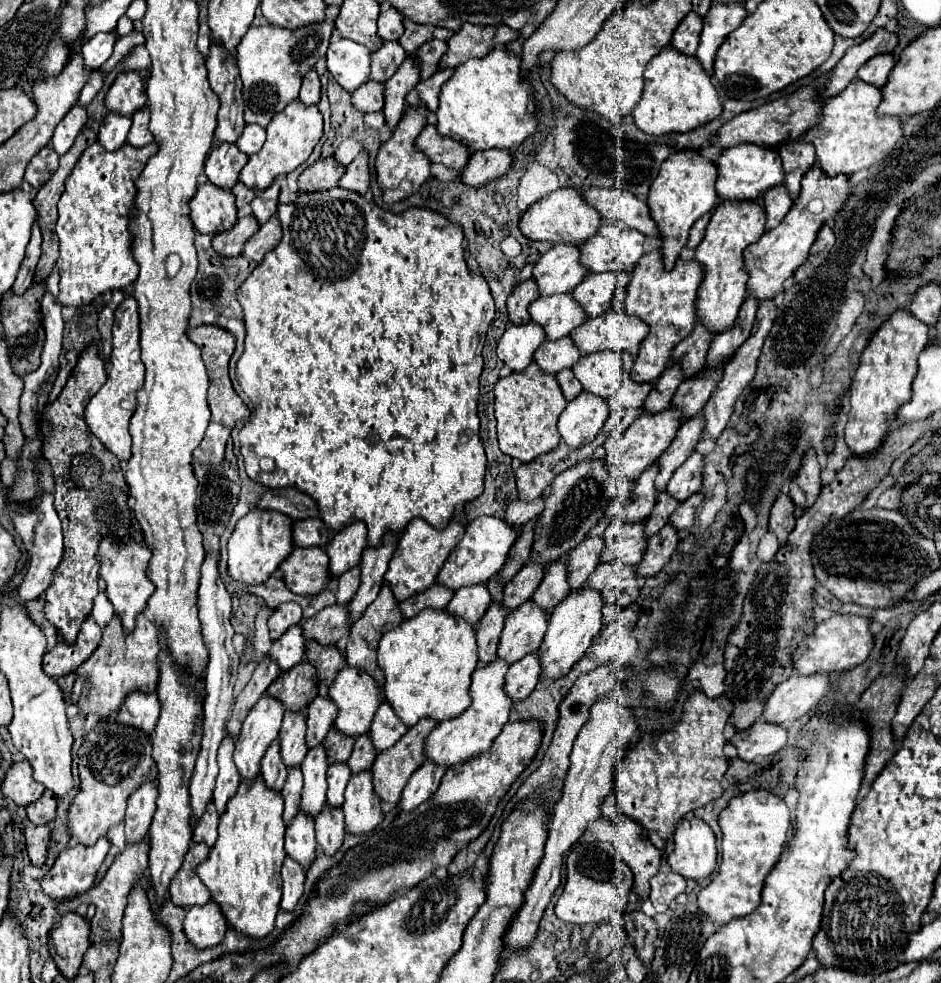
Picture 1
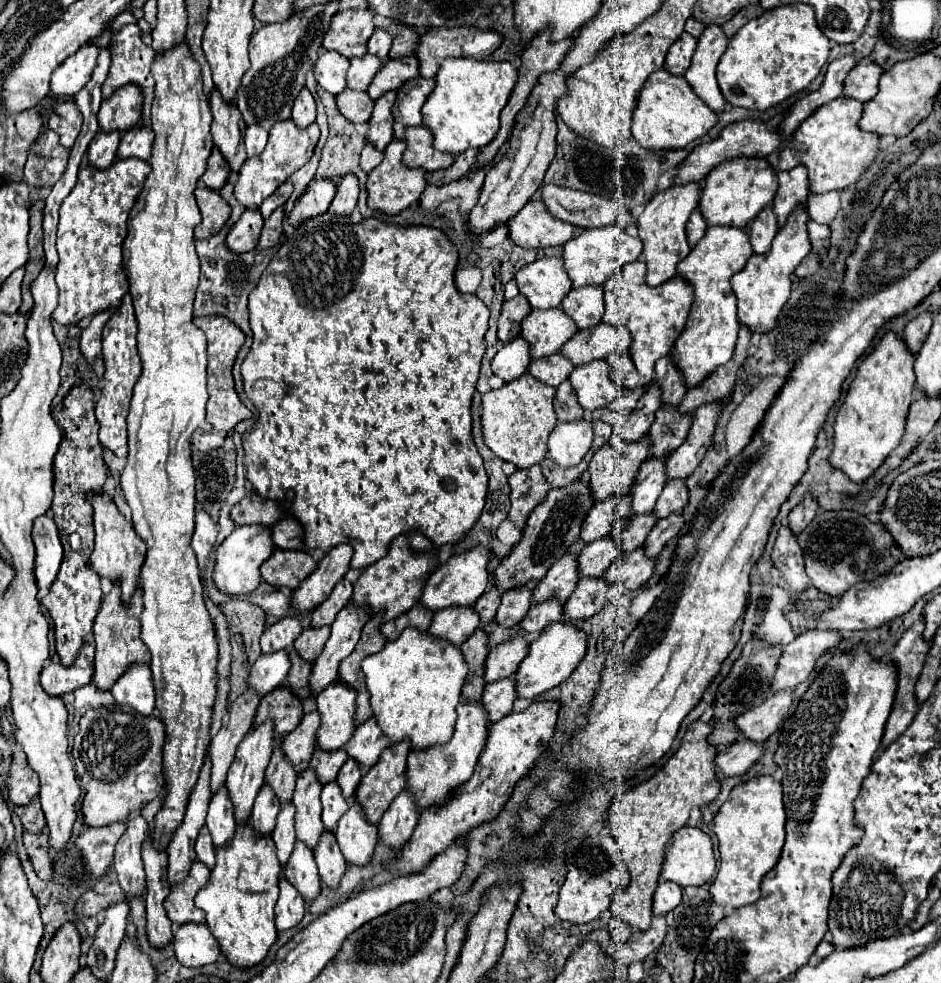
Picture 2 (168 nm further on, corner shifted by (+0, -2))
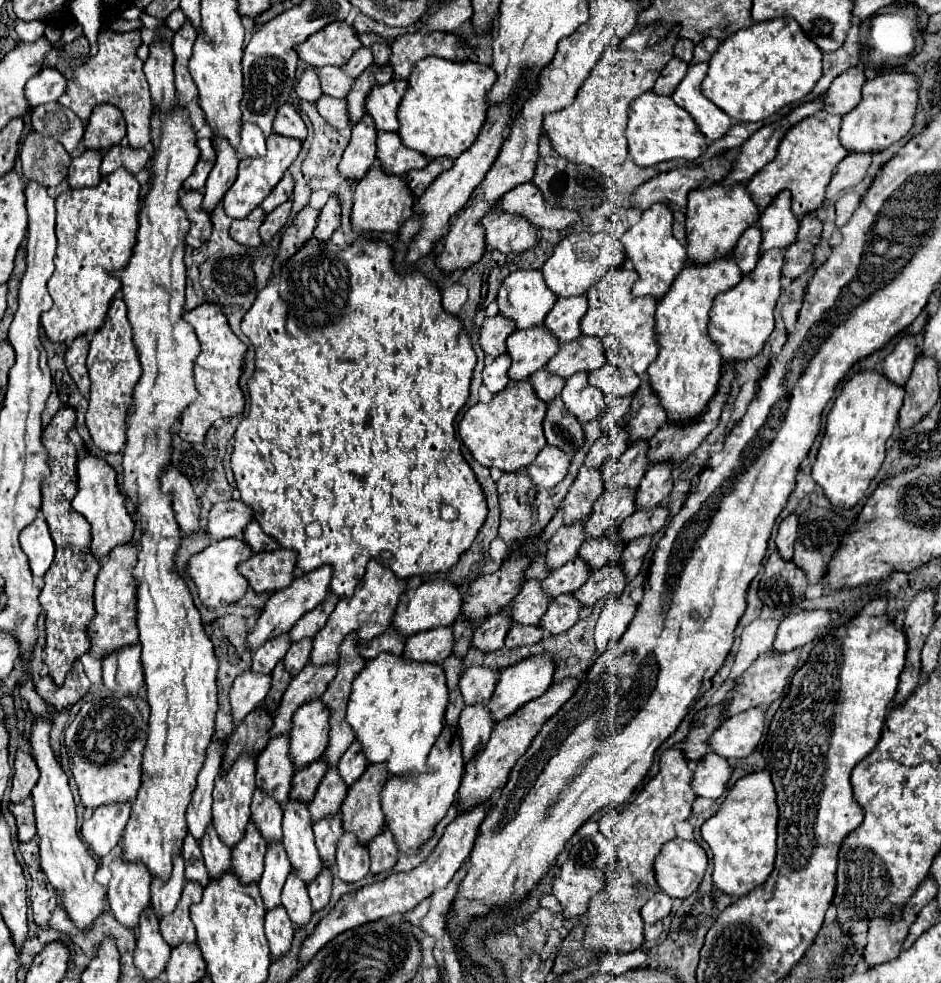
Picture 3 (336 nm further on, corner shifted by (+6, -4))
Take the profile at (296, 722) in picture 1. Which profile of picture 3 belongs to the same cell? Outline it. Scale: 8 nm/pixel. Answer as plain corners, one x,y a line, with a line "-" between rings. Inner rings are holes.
257,788
253,794
251,814
253,814
253,822
257,824
259,832
265,836
267,842
281,840
283,810
281,810
281,804
273,796
269,796
265,790

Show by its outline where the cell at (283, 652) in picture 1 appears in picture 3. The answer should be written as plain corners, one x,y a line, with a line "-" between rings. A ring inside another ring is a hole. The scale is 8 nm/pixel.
243,672
235,678
231,688
231,708
235,724
239,724
251,710
255,710
267,696
271,688
271,674

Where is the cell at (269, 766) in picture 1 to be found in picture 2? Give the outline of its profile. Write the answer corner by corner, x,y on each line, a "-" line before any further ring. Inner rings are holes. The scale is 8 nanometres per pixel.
265,784
255,798
255,806
251,814
251,828
255,836
271,834
271,830
275,828
277,814
279,814
279,802
275,798
275,792
271,792
271,788

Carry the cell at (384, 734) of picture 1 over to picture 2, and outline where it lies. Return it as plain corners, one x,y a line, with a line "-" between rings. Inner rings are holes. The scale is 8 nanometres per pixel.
369,718
363,726
359,726
355,730
355,734
347,742
347,746
343,746
343,750
363,768
369,768
371,764
375,764
379,760
381,752
387,746
389,746
389,740
383,738
383,732
377,728
375,720

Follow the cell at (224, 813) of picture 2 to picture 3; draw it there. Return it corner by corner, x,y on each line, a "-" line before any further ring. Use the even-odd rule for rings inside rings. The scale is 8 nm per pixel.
209,824
209,828
205,830
205,836
201,838
201,850
211,878
217,878
231,868
231,848
221,842
213,824

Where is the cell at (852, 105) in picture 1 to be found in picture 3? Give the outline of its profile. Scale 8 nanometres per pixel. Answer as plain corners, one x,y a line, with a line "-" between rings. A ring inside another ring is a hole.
821,110
801,120
787,132
787,136
779,144
775,160
769,162
763,170
759,170
747,184
749,192
753,194
753,200
761,210
785,188
791,190
791,208
797,216
809,210
817,210
823,204
825,190
831,182
833,170
849,154
849,150
839,142
841,120
843,116

